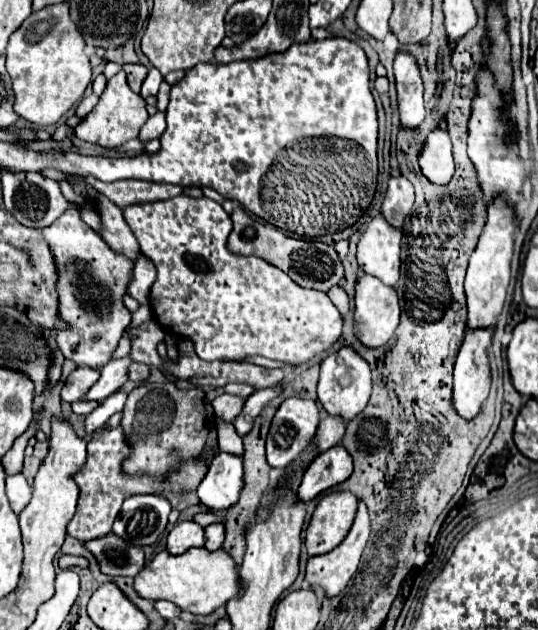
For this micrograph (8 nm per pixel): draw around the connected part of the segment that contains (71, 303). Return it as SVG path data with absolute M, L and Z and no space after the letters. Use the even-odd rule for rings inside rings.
M70 205L64 215L40 233L54 257L58 275L58 319L66 323L66 329L54 329L56 343L64 359L70 359L80 367L102 369L112 359L112 353L132 319L132 313L122 299L134 277L134 263L126 255L112 251L102 235L82 221L78 205Z

